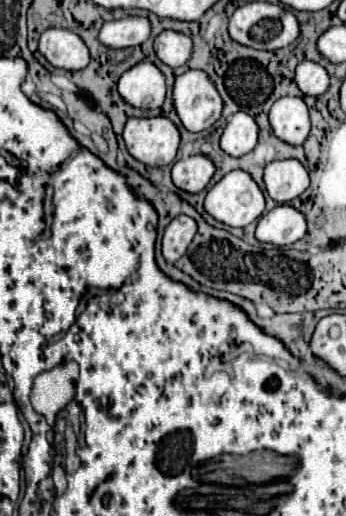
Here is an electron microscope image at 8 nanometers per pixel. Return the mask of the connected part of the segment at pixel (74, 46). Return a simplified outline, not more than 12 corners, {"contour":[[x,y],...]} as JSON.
{"contour":[[47,29],[39,53],[65,71],[89,65],[89,49],[69,29]]}

